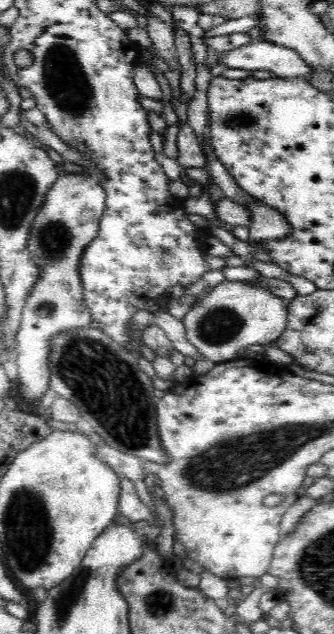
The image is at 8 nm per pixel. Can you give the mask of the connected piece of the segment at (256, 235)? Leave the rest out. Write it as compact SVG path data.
M257 200L244 207L250 210L250 221L249 227L249 243L252 244L254 241L261 241L262 239L286 239L292 231L292 224L284 218L282 212L278 212L278 209L272 208L266 203Z

